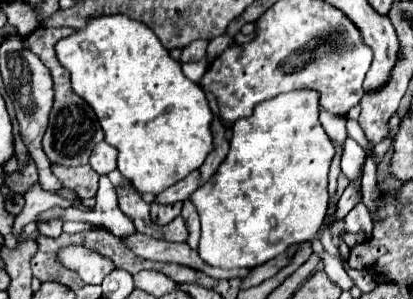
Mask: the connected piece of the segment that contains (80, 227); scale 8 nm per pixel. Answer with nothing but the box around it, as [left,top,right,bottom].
[64,222,96,234]

